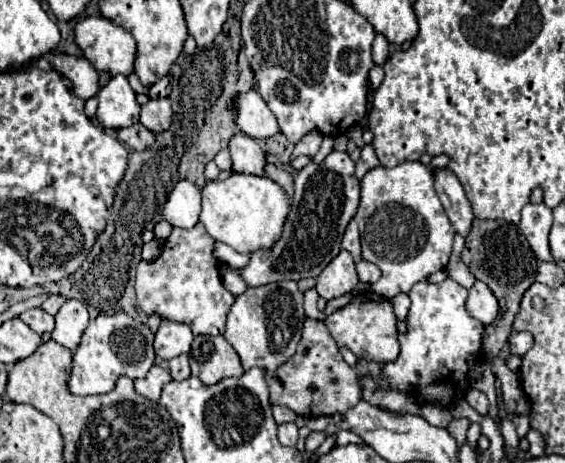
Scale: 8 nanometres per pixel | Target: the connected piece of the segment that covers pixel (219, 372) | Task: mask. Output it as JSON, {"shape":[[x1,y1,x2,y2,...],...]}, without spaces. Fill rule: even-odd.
{"shape":[[223,335,195,337,189,353,191,375,199,377,205,385,215,385,225,377,243,375,237,351,225,341]]}

